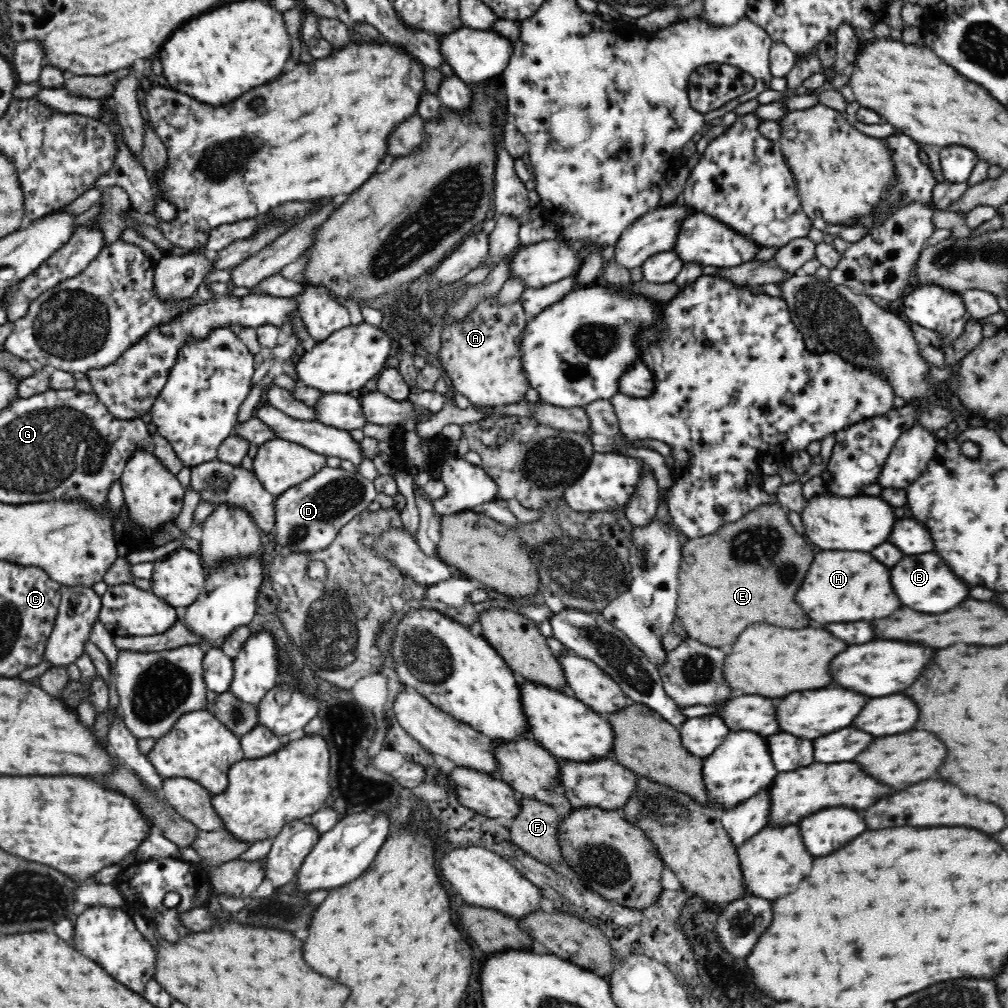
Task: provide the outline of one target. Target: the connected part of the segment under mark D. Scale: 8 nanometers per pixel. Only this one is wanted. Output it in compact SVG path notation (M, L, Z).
M326 465L320 473L275 497L276 543L280 546L288 546L292 553L316 552L328 548L338 536L340 529L357 514L366 511L378 494L374 483L358 472L346 472L341 467L330 468Z

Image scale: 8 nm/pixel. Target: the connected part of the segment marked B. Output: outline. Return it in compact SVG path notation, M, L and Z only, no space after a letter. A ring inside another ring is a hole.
M916 554L916 556L904 556L900 564L892 568L892 586L902 604L910 606L918 612L938 614L948 612L960 602L968 598L968 584L964 584L954 572L948 568L948 564L938 554Z

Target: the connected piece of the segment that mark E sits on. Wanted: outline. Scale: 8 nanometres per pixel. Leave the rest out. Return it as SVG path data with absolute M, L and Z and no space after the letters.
M764 503L714 534L683 544L675 616L680 616L690 638L712 646L734 644L754 622L788 626L796 618L796 628L806 628L812 620L794 602L794 596L796 570L800 586L810 562L812 548L790 524L786 508L780 503Z

